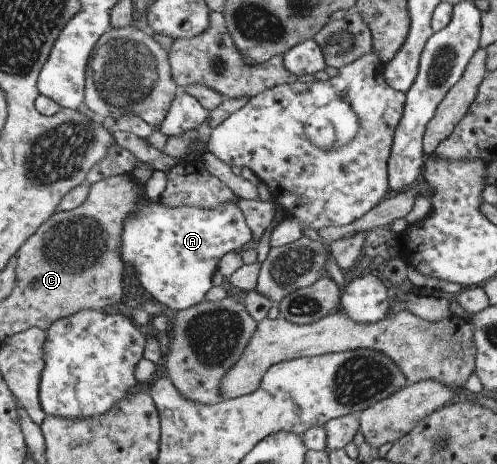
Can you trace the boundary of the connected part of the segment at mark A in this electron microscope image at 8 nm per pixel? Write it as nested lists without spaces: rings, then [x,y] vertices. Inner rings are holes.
[[[159,200],[146,205],[137,205],[137,209],[129,214],[122,223],[118,241],[119,259],[129,267],[133,267],[140,285],[151,295],[152,299],[166,305],[173,311],[187,309],[203,301],[203,296],[211,287],[211,276],[222,255],[237,252],[252,241],[250,229],[244,222],[242,211],[231,200],[220,203],[214,208],[181,206],[168,208]]]

